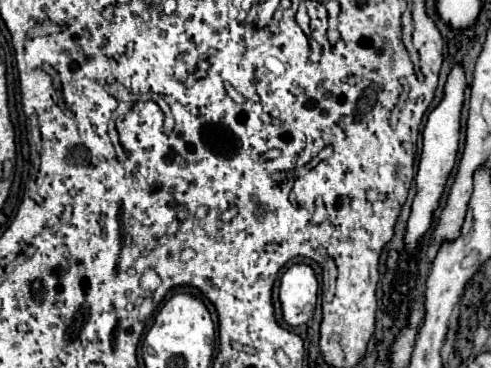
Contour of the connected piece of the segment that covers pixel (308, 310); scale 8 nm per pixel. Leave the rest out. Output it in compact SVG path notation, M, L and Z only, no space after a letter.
M300 263L292 265L280 279L280 307L286 325L296 327L314 315L318 299L318 281L314 271Z

